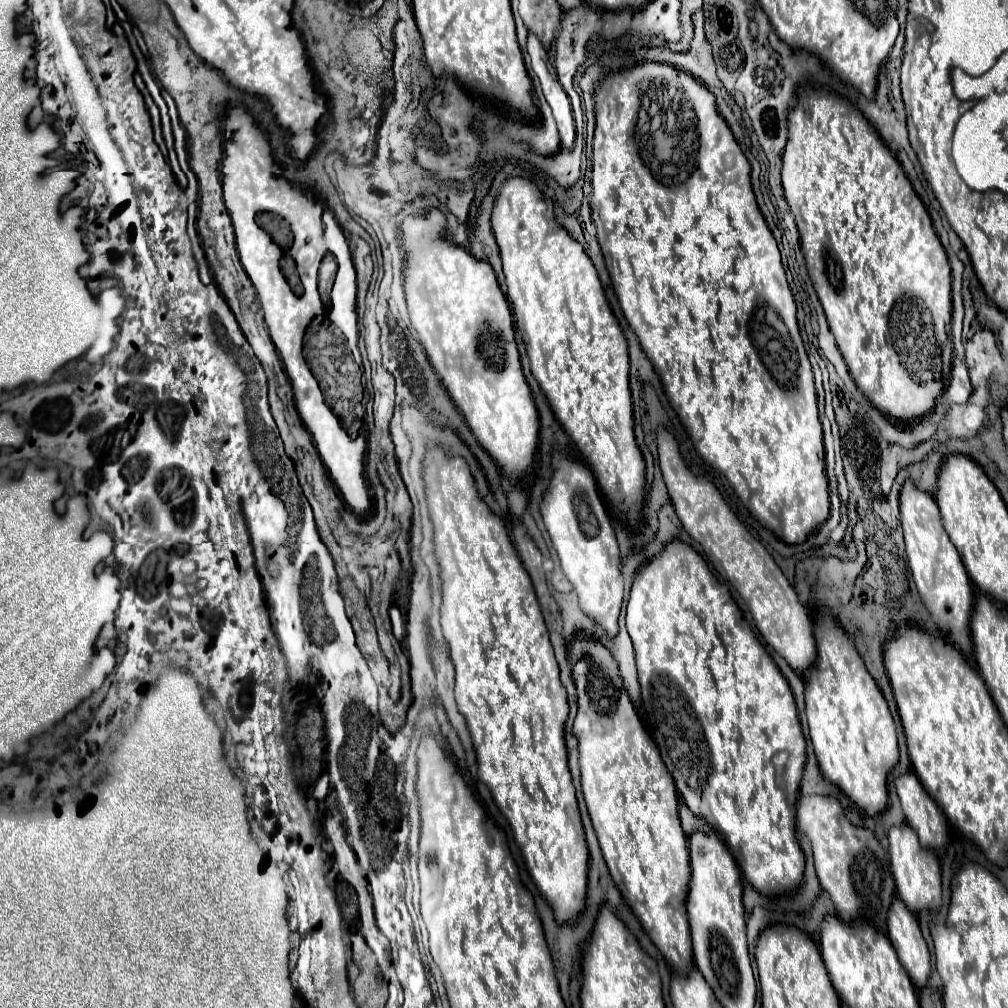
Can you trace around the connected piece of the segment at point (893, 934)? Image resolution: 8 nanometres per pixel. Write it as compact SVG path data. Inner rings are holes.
M893 898L887 920L887 932L897 952L897 958L907 970L911 982L917 988L923 988L931 974L931 954L913 912L907 910L907 906L899 902L899 898Z

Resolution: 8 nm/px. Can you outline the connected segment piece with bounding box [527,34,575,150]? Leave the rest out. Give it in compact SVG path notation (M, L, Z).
M529 34L527 50L529 50L529 56L531 56L531 66L541 80L543 94L545 94L545 98L547 98L551 110L553 110L553 116L555 116L555 122L557 122L557 128L559 128L561 148L571 150L571 146L575 142L575 120L573 120L573 110L571 110L569 96L565 94L563 86L559 84L555 68L549 64L547 52L543 50L543 46L537 40L535 34Z

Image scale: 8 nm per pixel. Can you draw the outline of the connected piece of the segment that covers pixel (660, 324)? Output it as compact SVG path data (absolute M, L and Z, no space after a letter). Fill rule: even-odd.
M647 62L641 68L631 70L631 86L627 78L619 76L609 78L605 84L605 94L595 96L595 140L593 140L593 224L597 228L599 246L603 250L607 270L611 274L613 290L619 298L619 304L623 308L623 314L633 328L633 332L639 338L639 344L647 358L651 360L653 368L657 370L663 390L667 394L669 404L677 412L681 424L695 440L695 450L701 458L705 458L711 466L715 466L719 472L725 474L729 484L733 486L735 494L741 498L741 502L747 506L749 512L763 524L767 530L777 534L787 544L801 544L805 538L827 520L829 516L829 486L825 476L825 452L823 452L823 434L821 434L821 422L817 414L817 396L815 396L815 384L813 384L813 372L807 358L807 352L801 342L797 318L795 318L795 300L791 294L791 288L785 278L785 270L781 264L781 254L777 248L777 242L765 224L763 214L759 212L759 206L755 202L755 194L751 190L749 172L751 166L741 152L739 144L735 142L727 122L719 116L715 106L715 96L693 76L683 74L681 70L675 70L669 64L659 62Z

